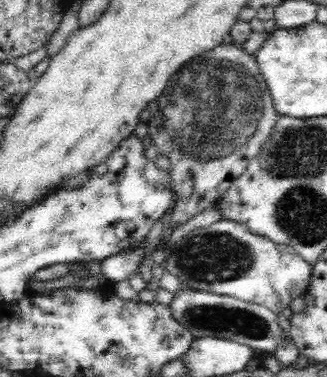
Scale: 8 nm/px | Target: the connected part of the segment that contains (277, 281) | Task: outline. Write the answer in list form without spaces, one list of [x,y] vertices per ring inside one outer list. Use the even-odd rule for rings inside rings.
[[[223,218],[207,227],[191,230],[171,248],[163,265],[165,270],[178,278],[187,289],[231,296],[249,304],[266,306],[278,314],[281,314],[285,308],[289,308],[290,302],[295,298],[306,294],[311,280],[311,265],[303,260],[293,247],[256,236],[247,230],[245,225]]]

